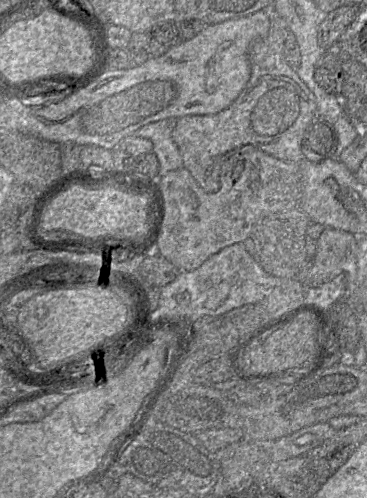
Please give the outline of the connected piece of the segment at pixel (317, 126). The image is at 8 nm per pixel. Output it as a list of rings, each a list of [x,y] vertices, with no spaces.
[[[316,112],[301,141],[303,159],[321,162],[333,158],[337,145],[338,136],[334,126]]]

